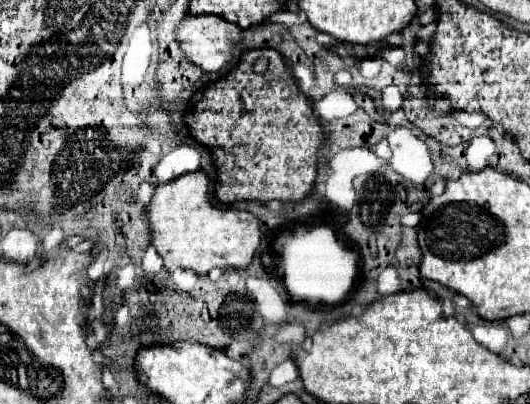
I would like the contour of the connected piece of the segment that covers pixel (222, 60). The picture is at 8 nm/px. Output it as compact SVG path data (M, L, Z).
M188 16L176 30L176 38L182 44L182 52L206 72L220 72L234 60L234 48L242 40L244 30L222 16Z

